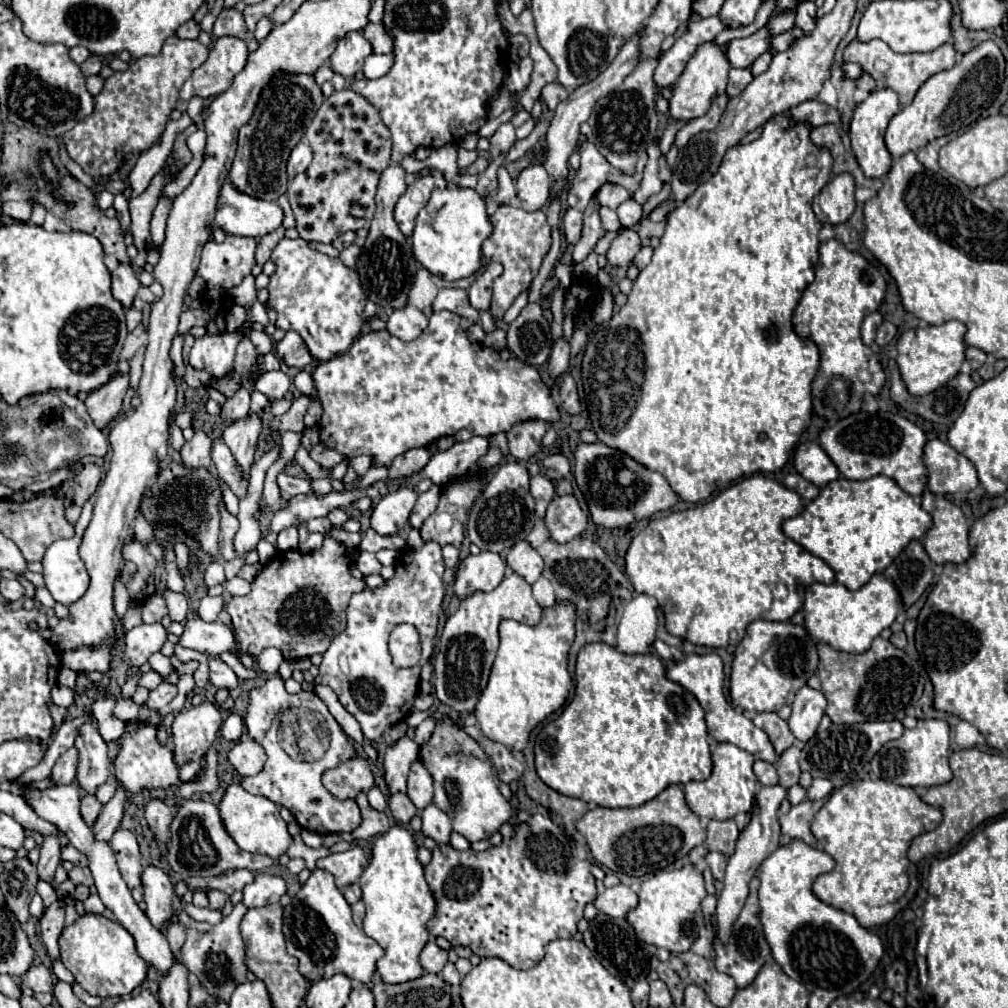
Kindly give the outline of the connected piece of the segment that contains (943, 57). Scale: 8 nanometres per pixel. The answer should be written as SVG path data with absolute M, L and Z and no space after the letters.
M853 39L845 51L843 51L843 59L845 61L857 61L865 67L865 71L877 81L877 87L889 87L893 89L897 95L899 95L899 101L901 105L909 105L915 97L915 93L919 91L919 87L935 73L939 71L945 71L945 69L951 69L957 61L957 51L953 47L953 43L943 43L941 47L937 47L935 51L929 51L929 53L909 53L909 55L899 55L899 53L893 53L889 49L887 43L883 43L881 39L871 39L867 43L859 41L859 39Z

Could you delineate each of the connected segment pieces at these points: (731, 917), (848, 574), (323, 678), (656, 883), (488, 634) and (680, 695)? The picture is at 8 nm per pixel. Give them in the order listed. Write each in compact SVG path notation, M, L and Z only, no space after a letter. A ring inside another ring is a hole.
M781 785L775 787L763 787L757 795L757 805L761 807L759 815L753 815L751 823L747 825L747 829L741 831L741 839L737 841L737 849L735 853L729 857L727 869L725 869L725 879L723 879L723 891L717 897L717 911L715 911L715 921L717 921L717 937L719 941L725 945L725 941L729 939L731 927L735 923L735 919L739 917L739 911L745 905L747 893L749 893L749 881L755 877L757 867L779 847L779 823L777 823L777 809L779 803L787 797L787 789Z
M875 475L865 481L849 481L845 477L839 477L839 479L831 481L829 485L825 485L821 489L821 493L817 495L817 499L813 499L803 509L801 515L787 519L783 523L783 533L789 539L793 539L795 543L799 543L803 549L807 549L809 553L813 553L813 555L821 557L825 563L829 563L829 567L835 571L835 579L841 585L845 585L847 589L855 591L855 589L863 587L877 571L885 571L887 565L893 563L889 553L895 553L895 557L897 557L909 541L921 539L925 535L925 531L929 529L929 523L931 523L931 515L927 511L923 511L921 505L915 503L911 495L901 491L901 487L897 487L897 483L893 483L893 479L889 479L885 475Z
M429 541L417 551L403 551L395 565L395 577L387 579L383 587L363 589L351 597L345 609L347 627L337 637L333 637L329 649L323 653L315 683L327 685L337 693L341 705L359 721L363 735L371 741L379 739L385 727L403 721L419 693L421 665L427 663L433 655L437 617L445 599L443 571L445 565L441 547L437 543ZM399 623L413 623L421 635L423 657L417 667L397 669L391 663L387 641Z
M685 865L677 871L661 871L643 881L639 889L639 905L627 913L627 921L643 943L667 949L671 953L683 953L689 951L691 943L699 935L699 929L703 927L701 901L705 895L703 873L697 867Z
M517 573L507 575L493 591L475 591L465 597L459 609L447 617L443 635L439 639L439 651L433 659L433 687L435 697L453 711L473 711L483 689L489 681L489 671L499 647L497 627L503 619L523 621L537 625L541 621L541 607L531 593L531 585Z
M589 643L577 655L575 681L577 681L577 685L575 685L575 695L573 695L571 703L563 709L563 713L557 719L549 721L545 725L545 729L541 729L541 733L535 739L535 767L537 767L537 775L541 777L541 781L545 785L549 785L551 789L555 789L561 795L583 799L583 801L595 803L599 807L639 807L639 805L651 801L653 797L657 797L665 787L669 787L673 783L685 785L689 781L705 781L711 775L711 755L709 755L703 709L691 693L685 693L683 687L679 687L677 683L671 683L665 677L661 659L657 659L653 655L625 655L607 643Z

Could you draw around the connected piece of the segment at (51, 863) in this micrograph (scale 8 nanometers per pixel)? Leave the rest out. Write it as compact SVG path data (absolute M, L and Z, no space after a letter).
M47 835L45 841L43 841L43 847L41 847L41 857L39 857L39 865L37 865L37 871L39 871L41 879L51 881L59 861L61 861L59 851L61 851L59 835Z

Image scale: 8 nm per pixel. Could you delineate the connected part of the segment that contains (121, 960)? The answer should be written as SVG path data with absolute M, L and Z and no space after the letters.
M87 913L73 925L65 927L59 937L59 951L63 965L73 973L75 981L95 997L123 997L129 995L147 975L147 963L137 955L133 937L125 927L109 921L103 915Z

